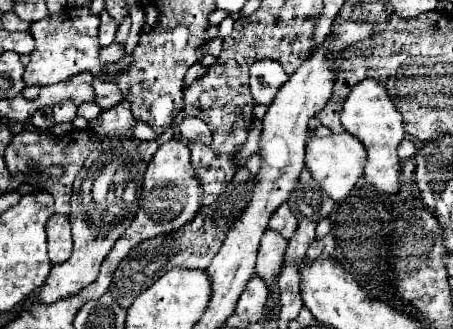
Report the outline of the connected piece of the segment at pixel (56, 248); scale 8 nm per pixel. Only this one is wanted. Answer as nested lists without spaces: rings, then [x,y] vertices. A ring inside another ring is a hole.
[[[52,215],[46,223],[50,263],[64,263],[72,255],[70,221],[66,215]]]

